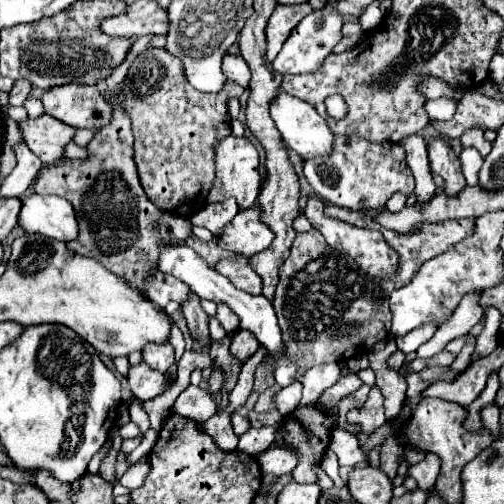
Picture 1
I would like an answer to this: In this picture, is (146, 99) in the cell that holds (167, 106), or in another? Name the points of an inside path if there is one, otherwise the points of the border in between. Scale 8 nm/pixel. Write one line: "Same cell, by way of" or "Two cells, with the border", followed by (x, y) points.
Same cell, by way of (156, 106)

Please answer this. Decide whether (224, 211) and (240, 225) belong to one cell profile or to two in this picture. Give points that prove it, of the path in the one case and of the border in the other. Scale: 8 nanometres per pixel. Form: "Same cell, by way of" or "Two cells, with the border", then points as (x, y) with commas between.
Two cells, with the border (218, 238), (222, 236), (224, 227), (229, 222), (231, 222), (233, 218), (235, 218), (235, 216), (240, 212), (240, 209)

